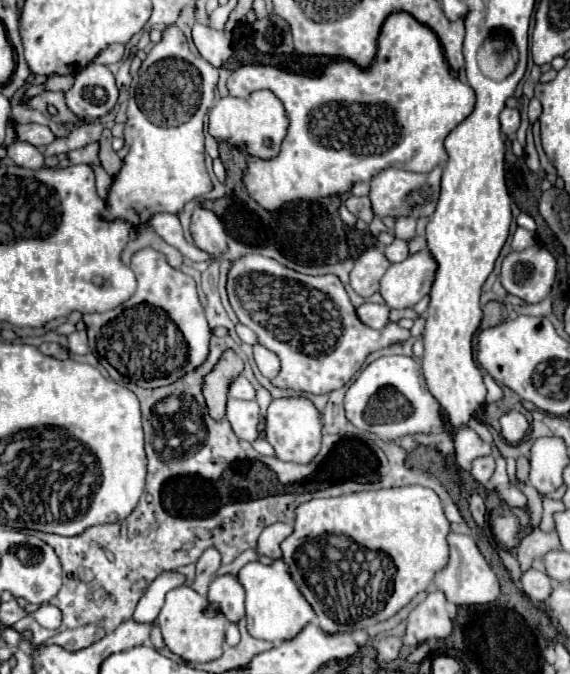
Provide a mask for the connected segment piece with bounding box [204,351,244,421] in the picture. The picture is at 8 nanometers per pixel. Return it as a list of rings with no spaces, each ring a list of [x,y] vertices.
[[[226,351],[214,371],[204,379],[204,399],[208,405],[208,413],[214,421],[222,421],[226,415],[226,401],[228,401],[228,387],[232,379],[240,375],[244,369],[242,359],[234,351]]]

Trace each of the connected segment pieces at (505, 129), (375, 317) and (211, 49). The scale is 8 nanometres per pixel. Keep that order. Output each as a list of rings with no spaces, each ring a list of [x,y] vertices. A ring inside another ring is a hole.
[[[506,107],[506,109],[500,113],[500,123],[502,123],[502,133],[504,133],[504,135],[516,133],[518,127],[520,127],[520,111]]]
[[[364,303],[356,307],[358,319],[372,329],[382,329],[388,323],[388,311],[390,309],[386,305],[376,305],[376,303]]]
[[[196,23],[192,29],[192,41],[198,49],[198,53],[212,63],[214,67],[220,67],[224,61],[230,59],[232,49],[230,49],[230,41],[224,35],[224,31],[216,31],[208,25],[200,25]]]

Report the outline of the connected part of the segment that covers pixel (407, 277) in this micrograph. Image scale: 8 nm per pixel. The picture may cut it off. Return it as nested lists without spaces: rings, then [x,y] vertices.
[[[428,251],[410,255],[406,261],[390,265],[380,281],[380,295],[390,309],[414,307],[430,293],[436,261]]]

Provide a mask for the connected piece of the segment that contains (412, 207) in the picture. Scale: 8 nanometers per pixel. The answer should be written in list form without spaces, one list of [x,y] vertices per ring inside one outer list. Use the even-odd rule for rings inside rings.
[[[388,167],[370,179],[370,193],[368,199],[372,201],[372,211],[376,217],[430,217],[436,209],[438,195],[440,195],[440,177],[442,167],[434,167],[430,173],[412,173],[398,167]]]

